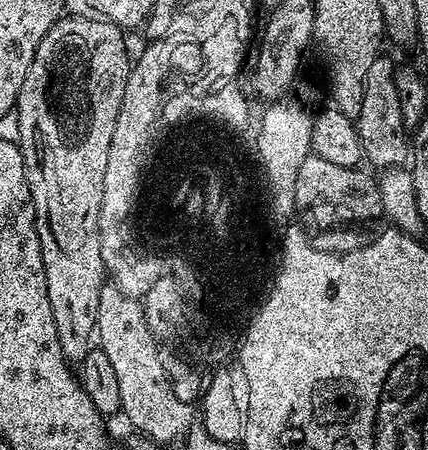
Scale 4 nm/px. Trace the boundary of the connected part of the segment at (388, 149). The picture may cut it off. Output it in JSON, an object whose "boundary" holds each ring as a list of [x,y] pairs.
{"boundary":[[[386,57],[372,61],[372,69],[368,69],[368,77],[364,81],[364,97],[360,101],[360,113],[356,120],[365,162],[370,162],[377,169],[401,167],[412,155],[412,139],[404,125],[404,117],[400,117],[395,70],[396,63]]]}

